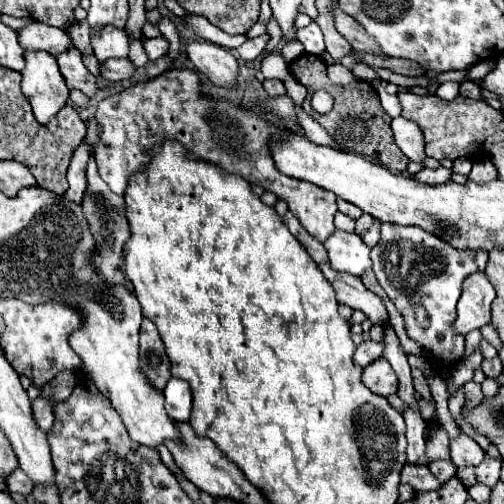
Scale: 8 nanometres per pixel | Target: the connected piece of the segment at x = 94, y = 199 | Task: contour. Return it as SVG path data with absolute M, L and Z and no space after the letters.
M94 158L90 160L90 164L86 168L86 176L88 176L88 190L84 194L82 206L84 206L84 214L88 218L92 236L96 238L96 252L94 252L92 260L96 262L98 270L112 284L122 284L126 280L124 278L124 244L128 240L128 234L122 230L122 224L128 224L126 218L124 218L124 198L118 196L118 194L112 194L108 184L100 178Z

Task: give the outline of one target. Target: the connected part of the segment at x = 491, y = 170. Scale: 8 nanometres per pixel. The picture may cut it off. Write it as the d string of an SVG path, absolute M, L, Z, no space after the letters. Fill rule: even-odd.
M484 160L484 162L472 162L472 170L468 174L468 180L470 182L476 182L476 184L488 184L492 180L498 178L498 172L496 168L490 164L490 160Z

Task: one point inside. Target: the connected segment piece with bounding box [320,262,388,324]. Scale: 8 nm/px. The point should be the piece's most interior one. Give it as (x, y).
(349, 289)

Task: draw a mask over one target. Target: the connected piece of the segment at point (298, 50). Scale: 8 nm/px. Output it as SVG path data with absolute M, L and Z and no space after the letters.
M299 41L286 43L281 50L282 56L289 64L298 59L304 52L304 46Z

